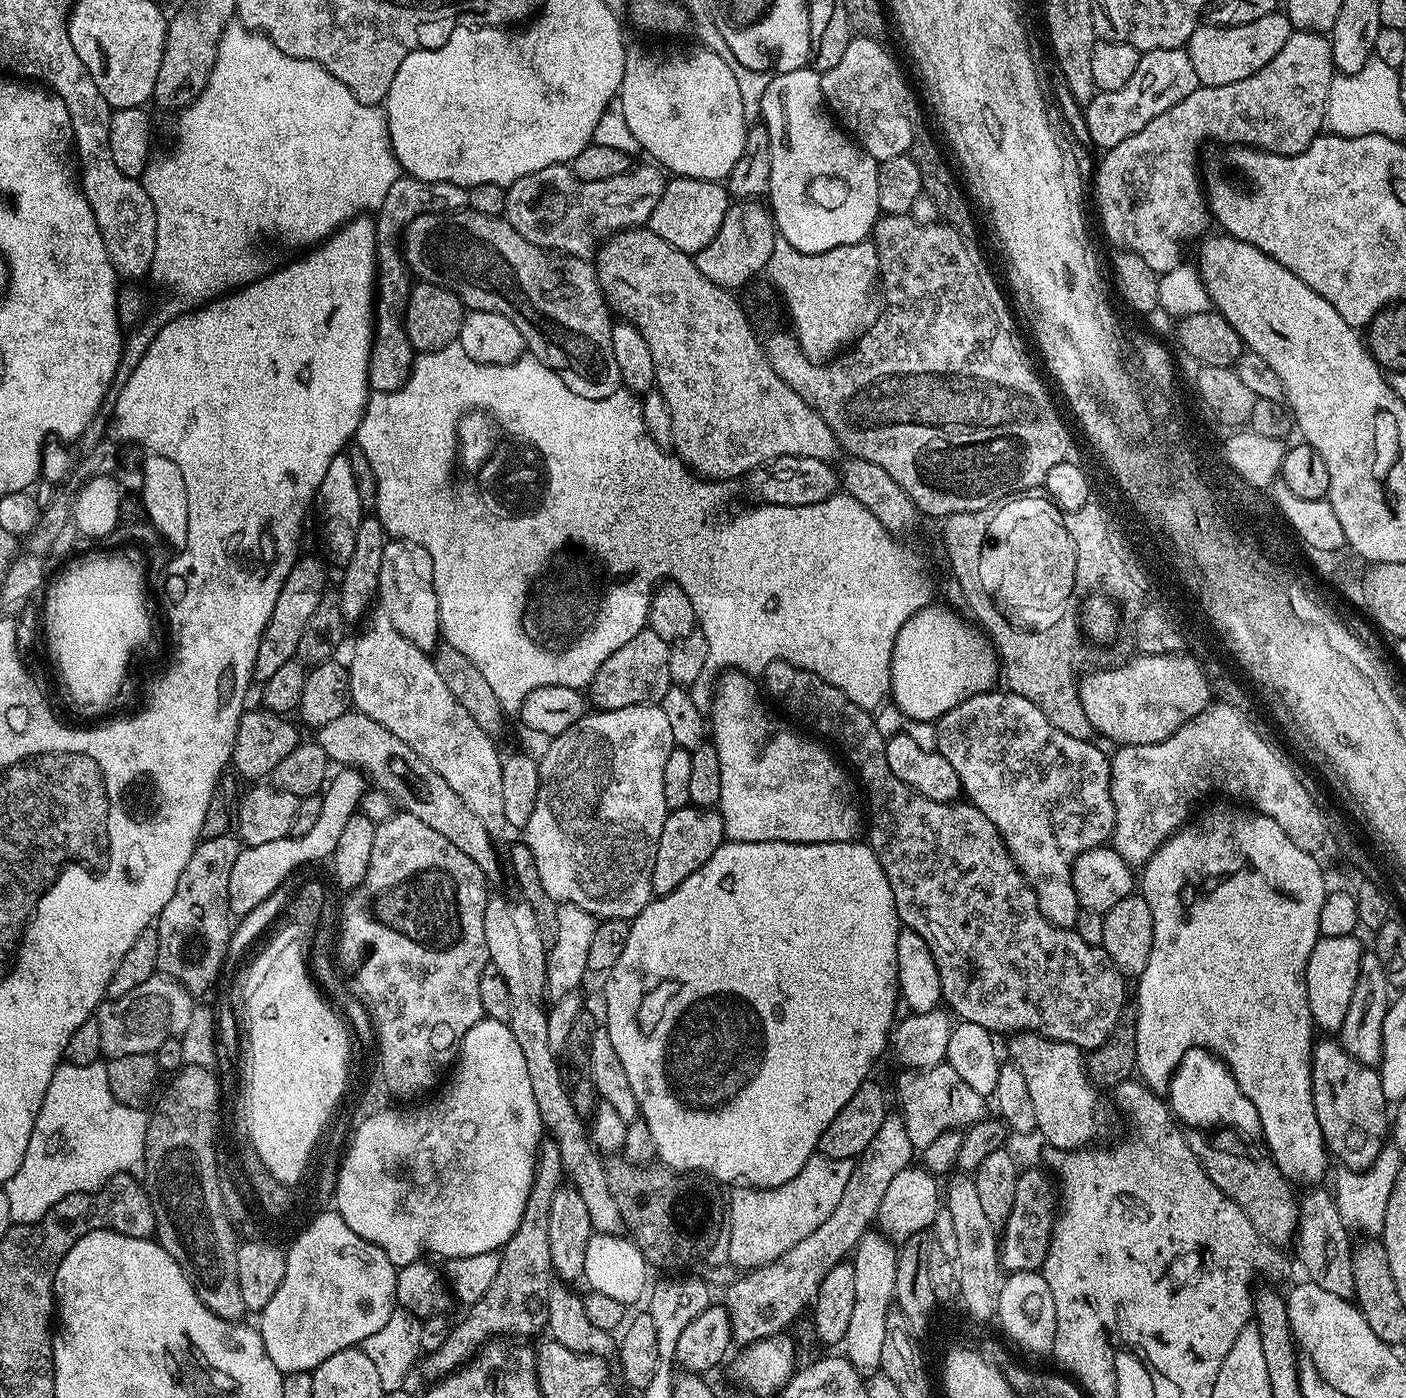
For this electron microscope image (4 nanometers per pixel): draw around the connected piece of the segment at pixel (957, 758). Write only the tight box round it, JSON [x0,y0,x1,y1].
[935,690,1116,929]

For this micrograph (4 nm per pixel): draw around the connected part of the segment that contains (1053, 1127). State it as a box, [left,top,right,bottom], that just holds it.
[1007,1032,1100,1150]

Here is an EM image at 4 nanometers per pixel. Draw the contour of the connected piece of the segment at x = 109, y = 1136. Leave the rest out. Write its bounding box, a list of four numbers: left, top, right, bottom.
[15,1063,144,1200]

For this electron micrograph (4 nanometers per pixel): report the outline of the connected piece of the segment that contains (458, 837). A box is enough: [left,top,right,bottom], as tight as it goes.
[314,710,500,882]

